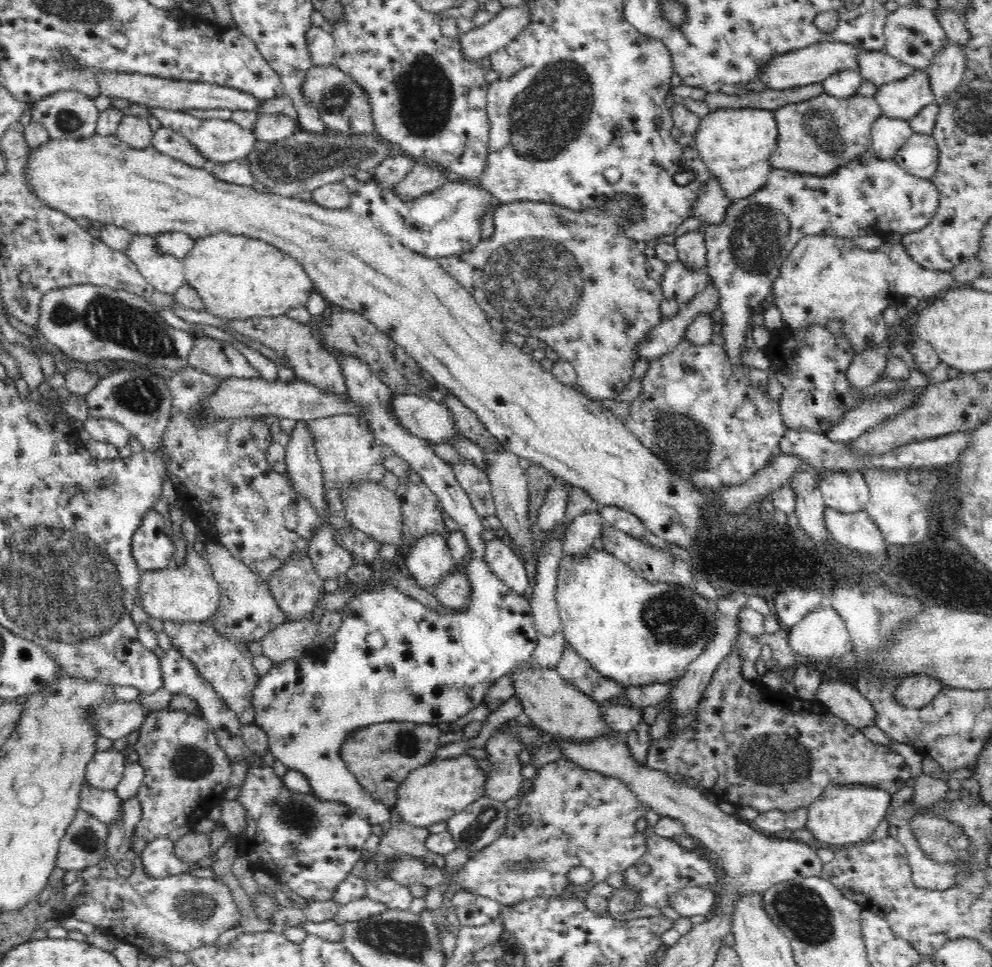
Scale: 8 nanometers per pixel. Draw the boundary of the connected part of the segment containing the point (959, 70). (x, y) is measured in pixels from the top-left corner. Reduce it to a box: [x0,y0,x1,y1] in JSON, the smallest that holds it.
[927,42,966,107]

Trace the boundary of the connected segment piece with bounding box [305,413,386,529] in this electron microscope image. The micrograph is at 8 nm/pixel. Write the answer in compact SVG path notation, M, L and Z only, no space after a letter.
M338 413L337 415L305 420L318 460L325 477L327 498L331 505L331 523L334 528L348 524L344 517L342 503L338 499L340 489L354 484L354 480L372 479L380 481L386 468L383 465L383 444L369 431L367 420L362 415Z

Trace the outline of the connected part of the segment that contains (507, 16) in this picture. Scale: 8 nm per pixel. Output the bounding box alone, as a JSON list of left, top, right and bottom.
[461,6,530,62]

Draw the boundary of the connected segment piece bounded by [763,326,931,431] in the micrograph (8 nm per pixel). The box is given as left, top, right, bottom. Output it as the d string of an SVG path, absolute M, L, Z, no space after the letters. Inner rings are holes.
M813 326L802 334L791 334L783 328L770 332L772 340L764 353L772 359L771 371L783 386L783 394L779 401L779 411L786 429L828 430L860 402L882 392L892 392L896 389L916 388L922 391L930 386L930 379L922 371L911 370L906 382L886 380L879 377L870 388L862 390L860 396L855 396L849 389L846 371L855 353L843 335L834 335L825 326Z

